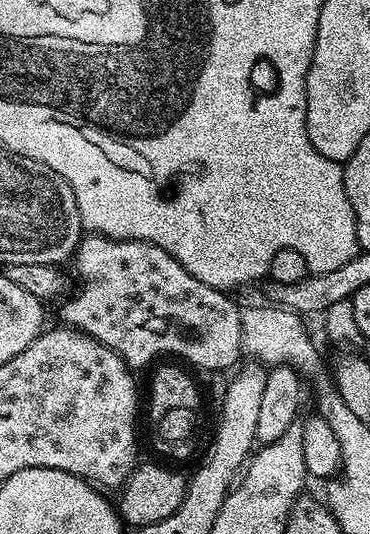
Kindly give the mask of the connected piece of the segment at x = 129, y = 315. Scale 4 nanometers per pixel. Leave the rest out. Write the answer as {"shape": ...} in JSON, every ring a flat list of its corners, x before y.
{"shape":[[91,234,89,237,83,238,78,244,76,252,76,260,78,259,78,271,82,275,86,275,86,285,82,292,78,295,78,300,74,303,74,308,70,311,69,322,73,324,77,330,86,332,96,341,100,341,105,347,111,347,120,358,124,360,127,367,137,369,145,363,153,364,157,355,166,355,162,357,174,357,170,355,179,355,187,364,195,363,198,367,203,367,206,371,222,371,225,367,230,367,237,361,241,355,244,355,244,344,242,342,242,311,232,300,229,299,225,290,217,287,209,287,204,285,204,281,196,281,196,277,192,277,192,273,188,273,181,267,171,255,164,253,164,249,160,249,151,243,143,243,140,239,107,239,105,235]]}

